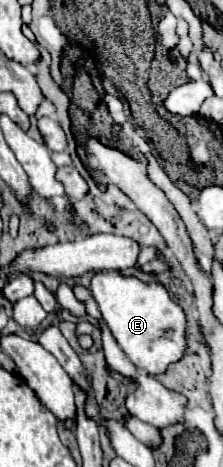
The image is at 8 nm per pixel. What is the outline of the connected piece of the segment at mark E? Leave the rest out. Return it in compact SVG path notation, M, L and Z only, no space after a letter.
M100 271L92 277L90 291L100 307L102 319L136 369L148 371L148 375L158 375L168 363L182 357L186 345L186 317L184 311L168 297L168 291L162 285L146 285L136 277L124 277L118 271Z

